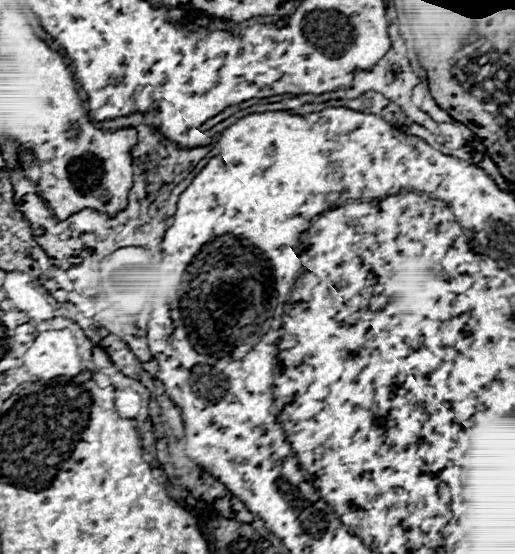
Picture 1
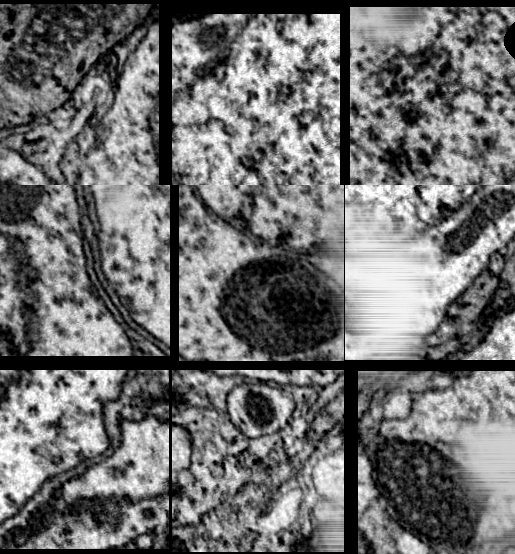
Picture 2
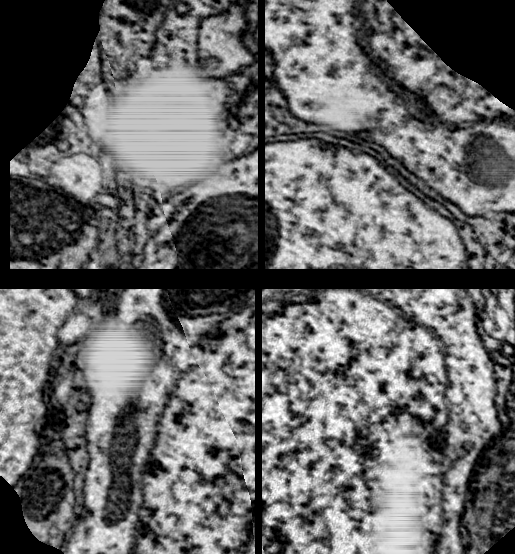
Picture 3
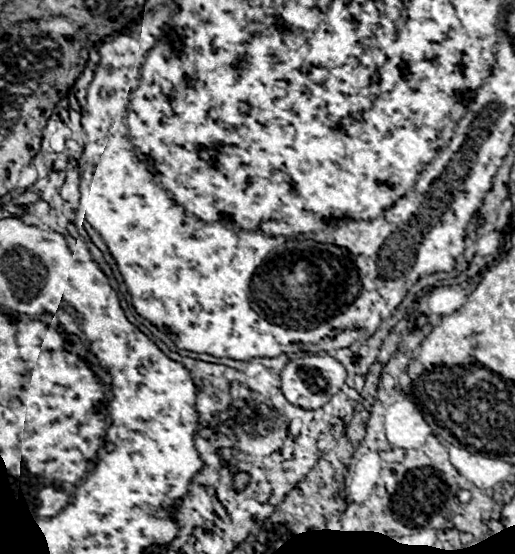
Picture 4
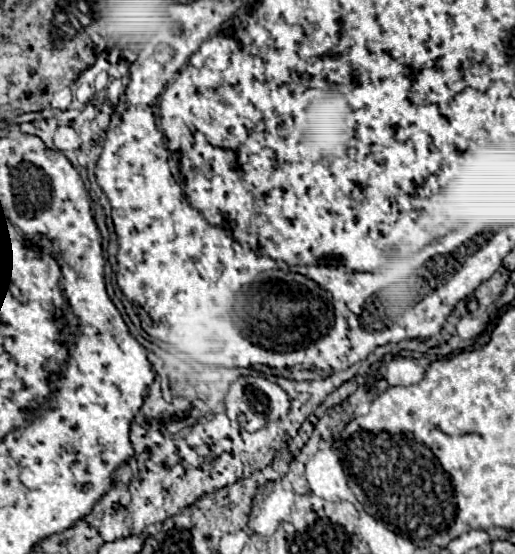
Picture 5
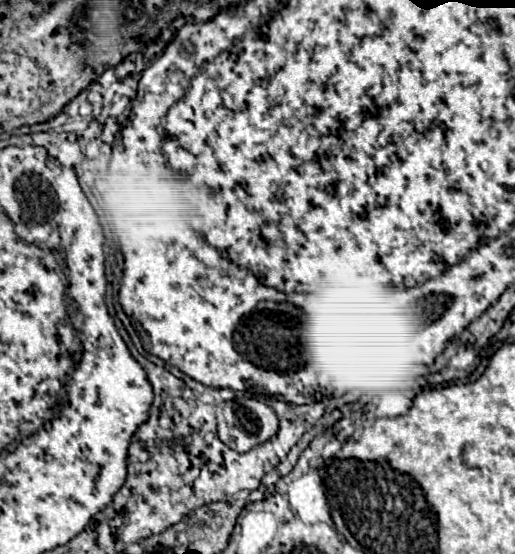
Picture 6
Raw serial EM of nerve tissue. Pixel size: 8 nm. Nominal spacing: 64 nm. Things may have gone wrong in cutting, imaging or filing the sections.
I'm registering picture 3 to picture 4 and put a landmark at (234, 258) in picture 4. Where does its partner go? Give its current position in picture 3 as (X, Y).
(296, 245)

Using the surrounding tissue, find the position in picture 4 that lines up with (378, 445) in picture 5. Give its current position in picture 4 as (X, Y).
(440, 379)

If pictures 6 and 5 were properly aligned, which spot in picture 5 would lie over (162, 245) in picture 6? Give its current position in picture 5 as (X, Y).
(162, 224)

